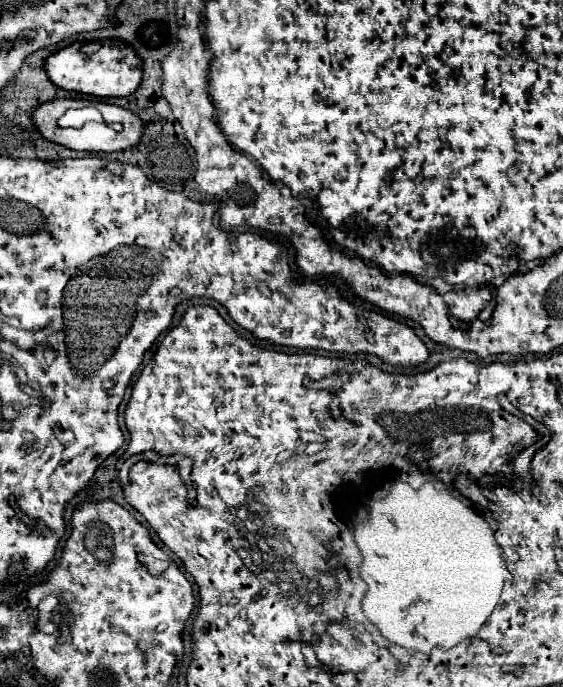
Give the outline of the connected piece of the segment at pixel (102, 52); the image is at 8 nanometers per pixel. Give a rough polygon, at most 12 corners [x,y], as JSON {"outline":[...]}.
{"outline":[[122,40],[94,54],[72,44],[50,56],[46,74],[64,90],[130,96],[144,62]]}

